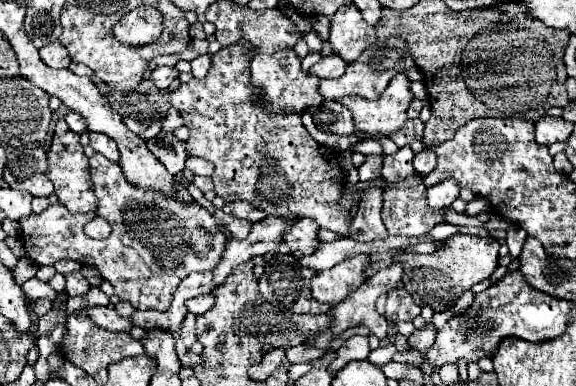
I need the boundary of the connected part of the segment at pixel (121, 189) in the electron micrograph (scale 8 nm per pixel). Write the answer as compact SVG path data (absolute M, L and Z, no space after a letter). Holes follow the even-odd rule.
M93 153L89 163L93 169L93 183L95 183L95 195L99 197L99 209L89 215L67 213L67 209L61 203L55 203L41 213L32 213L23 217L19 220L19 225L21 239L25 241L24 249L27 251L27 257L37 265L53 265L61 259L75 259L75 261L81 261L83 265L97 267L99 275L115 287L115 295L119 299L129 301L135 309L165 311L171 303L175 289L179 287L179 281L183 281L183 277L187 277L189 273L195 273L195 271L205 273L207 269L215 269L215 265L219 265L219 257L223 257L223 249L227 243L225 235L215 225L213 215L207 209L203 209L199 203L193 201L193 203L185 205L179 201L179 197L177 197L179 181L173 183L173 195L163 197L163 193L155 193L153 189L147 191L147 189L139 189L139 187L131 185L127 181L127 177L123 175L121 165L109 161L101 153ZM95 215L103 217L111 223L113 231L107 239L95 241L83 233L85 223L91 221Z

